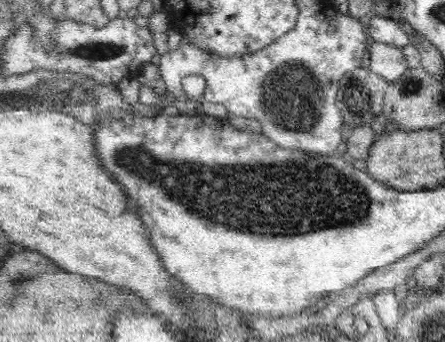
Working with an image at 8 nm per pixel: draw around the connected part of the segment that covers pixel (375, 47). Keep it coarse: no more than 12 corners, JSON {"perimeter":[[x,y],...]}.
{"perimeter":[[373,41],[369,69],[389,83],[408,69],[403,49]]}

